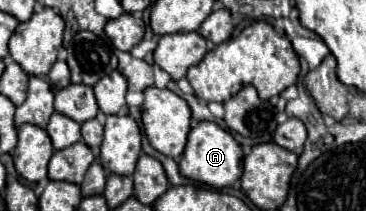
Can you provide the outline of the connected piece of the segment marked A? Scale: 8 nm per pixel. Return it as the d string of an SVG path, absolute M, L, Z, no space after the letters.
M199 121L189 131L187 145L185 145L183 157L179 161L179 173L187 179L205 183L209 187L223 189L223 187L233 185L241 177L241 157L243 157L243 151L239 147L239 143L231 137L231 133L221 129L217 123Z

